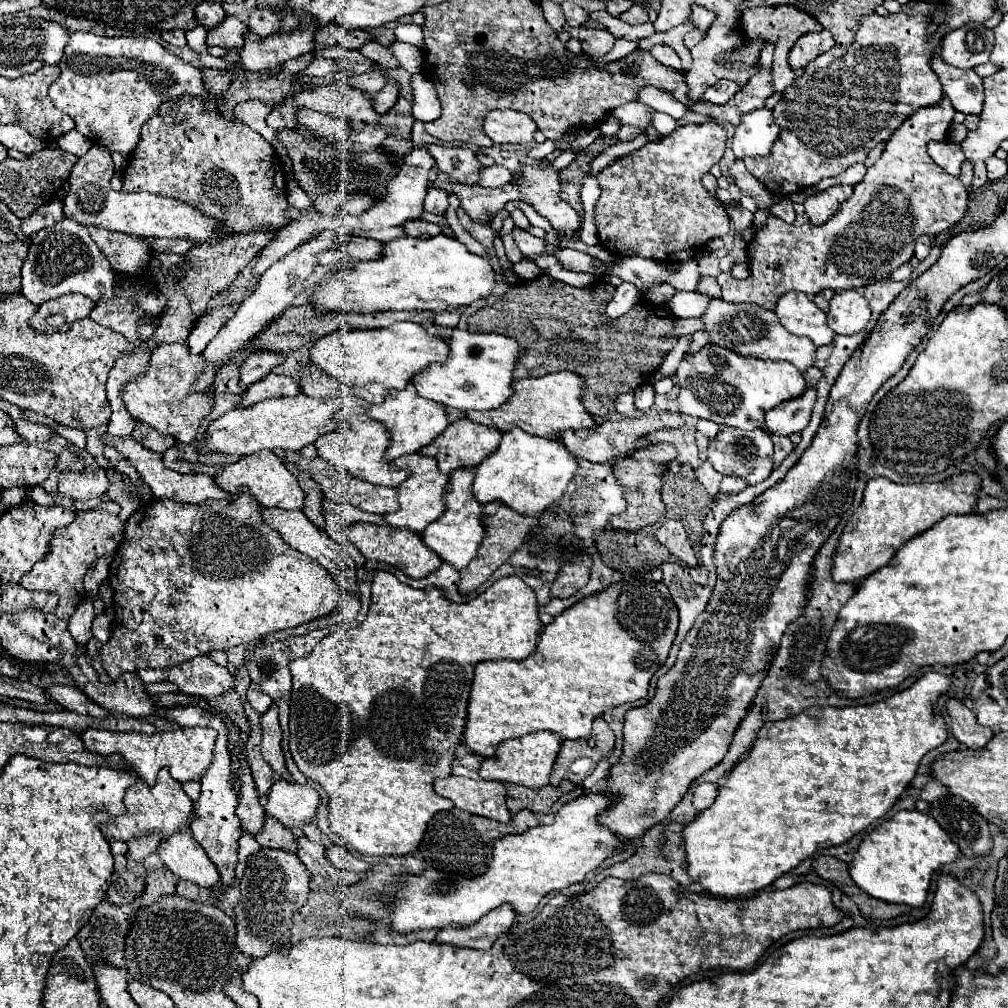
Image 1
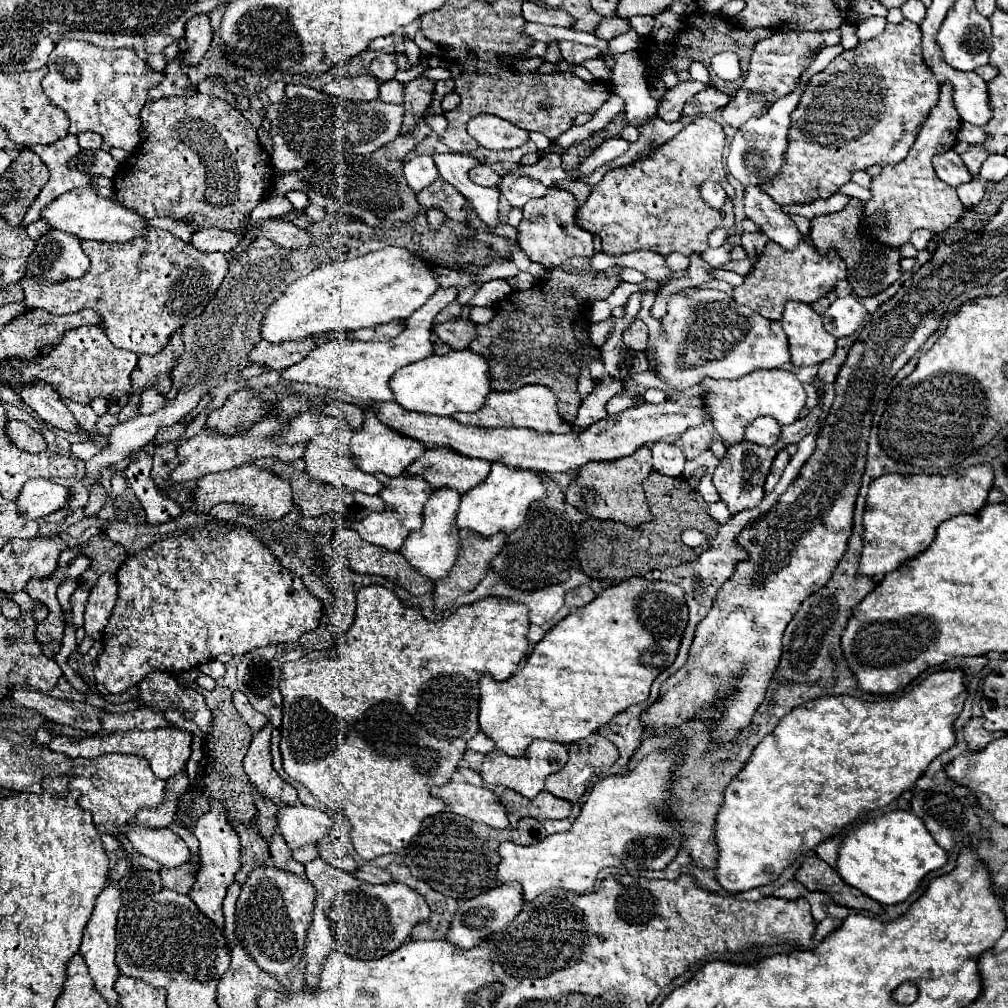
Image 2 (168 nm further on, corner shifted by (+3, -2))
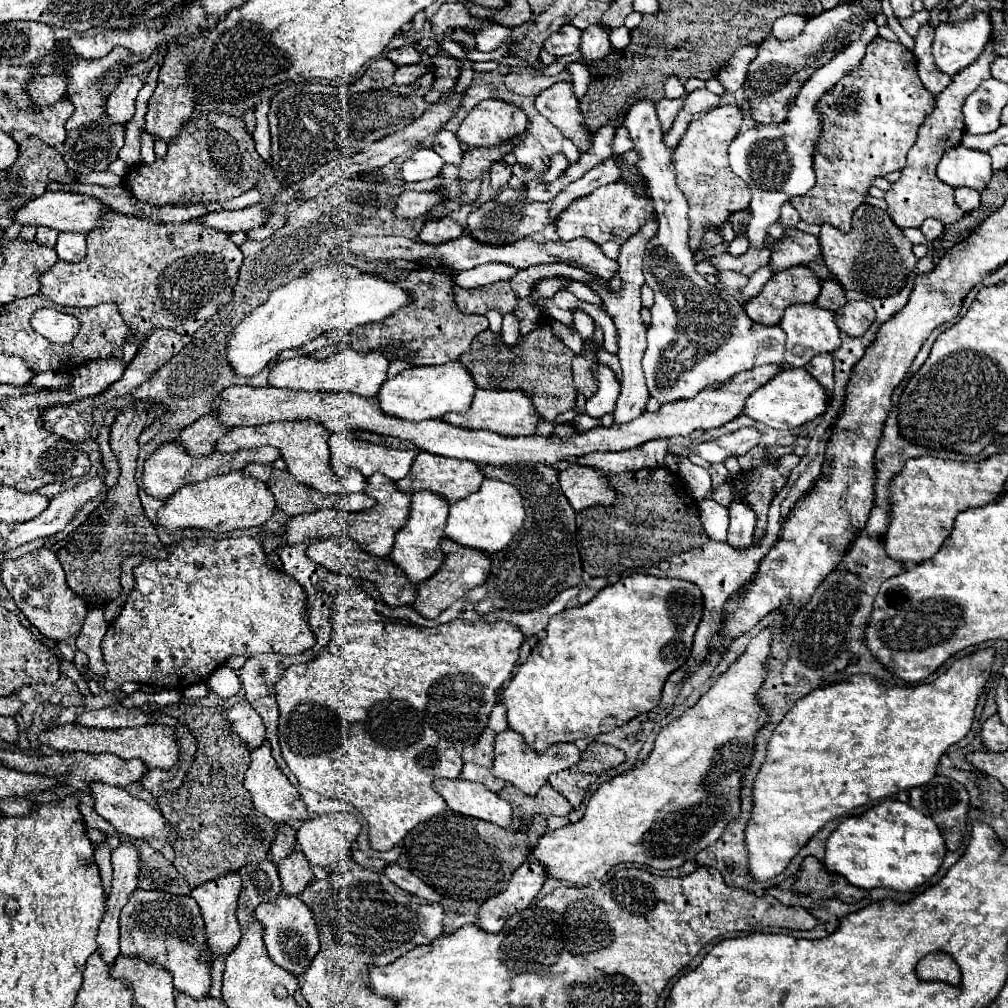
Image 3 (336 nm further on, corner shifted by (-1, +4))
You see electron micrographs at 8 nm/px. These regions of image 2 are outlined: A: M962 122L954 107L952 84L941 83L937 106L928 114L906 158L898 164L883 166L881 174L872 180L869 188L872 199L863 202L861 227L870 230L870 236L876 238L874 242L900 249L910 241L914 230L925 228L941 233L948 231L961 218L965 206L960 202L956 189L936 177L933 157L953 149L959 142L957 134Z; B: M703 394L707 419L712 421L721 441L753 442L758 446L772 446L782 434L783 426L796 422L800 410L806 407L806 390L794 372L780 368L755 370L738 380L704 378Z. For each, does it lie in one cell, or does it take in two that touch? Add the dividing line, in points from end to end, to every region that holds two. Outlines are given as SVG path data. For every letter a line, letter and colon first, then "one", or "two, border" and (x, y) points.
A: one
B: two, border (782, 427), (767, 415), (758, 416), (743, 431), (743, 440)

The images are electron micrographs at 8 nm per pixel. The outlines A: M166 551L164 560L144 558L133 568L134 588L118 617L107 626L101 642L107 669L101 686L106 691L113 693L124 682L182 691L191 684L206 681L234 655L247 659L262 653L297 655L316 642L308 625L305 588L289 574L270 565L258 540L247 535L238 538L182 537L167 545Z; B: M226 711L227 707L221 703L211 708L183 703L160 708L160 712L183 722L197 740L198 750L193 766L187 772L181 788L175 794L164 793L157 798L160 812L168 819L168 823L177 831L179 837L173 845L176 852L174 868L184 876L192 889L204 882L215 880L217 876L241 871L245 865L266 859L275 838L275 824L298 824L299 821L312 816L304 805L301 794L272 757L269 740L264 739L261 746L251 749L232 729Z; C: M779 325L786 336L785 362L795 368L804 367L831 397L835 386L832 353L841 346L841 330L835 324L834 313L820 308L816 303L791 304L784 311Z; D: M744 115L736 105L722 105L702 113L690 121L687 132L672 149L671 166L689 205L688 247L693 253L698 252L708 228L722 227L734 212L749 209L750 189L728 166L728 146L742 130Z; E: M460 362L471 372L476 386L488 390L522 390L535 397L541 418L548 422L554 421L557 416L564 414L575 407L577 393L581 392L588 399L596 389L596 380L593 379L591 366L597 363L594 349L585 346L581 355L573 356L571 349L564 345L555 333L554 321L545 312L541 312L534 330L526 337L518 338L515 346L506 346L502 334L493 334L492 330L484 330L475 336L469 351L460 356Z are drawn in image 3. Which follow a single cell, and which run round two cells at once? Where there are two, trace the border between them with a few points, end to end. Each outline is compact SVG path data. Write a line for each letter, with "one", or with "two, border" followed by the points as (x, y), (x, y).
A: one
B: two, border (251, 749), (250, 760), (244, 774), (243, 786), (250, 795), (253, 805), (275, 823)
C: two, border (831, 353), (816, 354), (802, 366)
D: one
E: two, border (573, 356), (570, 366), (574, 387), (577, 392)

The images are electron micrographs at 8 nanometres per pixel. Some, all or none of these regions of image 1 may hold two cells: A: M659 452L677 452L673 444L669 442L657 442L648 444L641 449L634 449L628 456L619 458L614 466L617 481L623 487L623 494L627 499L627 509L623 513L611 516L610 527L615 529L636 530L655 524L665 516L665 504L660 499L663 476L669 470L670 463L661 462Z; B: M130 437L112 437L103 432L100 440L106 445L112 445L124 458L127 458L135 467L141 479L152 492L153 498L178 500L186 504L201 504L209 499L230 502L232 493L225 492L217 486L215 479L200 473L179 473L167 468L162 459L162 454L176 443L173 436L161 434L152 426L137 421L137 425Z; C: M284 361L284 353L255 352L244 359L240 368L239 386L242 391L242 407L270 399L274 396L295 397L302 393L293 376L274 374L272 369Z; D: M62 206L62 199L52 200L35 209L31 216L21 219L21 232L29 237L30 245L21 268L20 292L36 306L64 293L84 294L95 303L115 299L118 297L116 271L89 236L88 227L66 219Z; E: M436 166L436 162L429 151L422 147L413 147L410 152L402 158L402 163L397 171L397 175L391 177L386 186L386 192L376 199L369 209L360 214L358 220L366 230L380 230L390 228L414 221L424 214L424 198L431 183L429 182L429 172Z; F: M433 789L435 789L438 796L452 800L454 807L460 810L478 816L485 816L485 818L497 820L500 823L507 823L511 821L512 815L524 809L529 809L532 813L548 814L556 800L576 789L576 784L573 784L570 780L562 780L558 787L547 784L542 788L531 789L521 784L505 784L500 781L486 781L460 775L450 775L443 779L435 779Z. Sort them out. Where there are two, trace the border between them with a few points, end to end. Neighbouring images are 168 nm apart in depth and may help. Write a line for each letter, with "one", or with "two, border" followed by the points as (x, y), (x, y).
A: one
B: two, border (130, 437), (146, 449), (161, 454)
C: two, border (272, 371), (254, 381), (244, 393)
D: two, border (65, 219), (63, 218), (47, 227), (42, 227), (29, 237)
E: one
F: two, border (507, 784), (505, 787), (505, 804), (512, 814)

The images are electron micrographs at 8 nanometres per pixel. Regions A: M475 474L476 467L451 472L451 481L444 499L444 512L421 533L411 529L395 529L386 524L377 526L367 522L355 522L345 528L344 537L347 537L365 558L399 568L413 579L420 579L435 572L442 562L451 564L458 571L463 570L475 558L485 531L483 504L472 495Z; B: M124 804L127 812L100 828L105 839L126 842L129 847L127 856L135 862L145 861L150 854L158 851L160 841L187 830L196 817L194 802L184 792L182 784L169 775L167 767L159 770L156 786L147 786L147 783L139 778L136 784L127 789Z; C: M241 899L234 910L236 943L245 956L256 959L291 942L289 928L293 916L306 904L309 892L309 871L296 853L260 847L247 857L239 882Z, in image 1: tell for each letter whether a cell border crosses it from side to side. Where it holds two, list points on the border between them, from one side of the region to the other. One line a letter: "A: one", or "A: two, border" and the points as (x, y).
A: two, border (420, 533), (419, 537), (422, 541), (442, 561)
B: two, border (160, 840), (159, 834), (153, 832), (131, 838), (126, 842)
C: one

